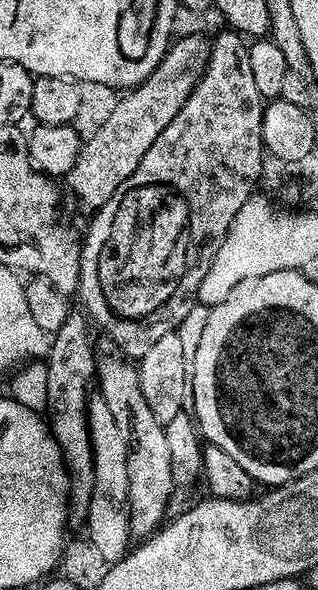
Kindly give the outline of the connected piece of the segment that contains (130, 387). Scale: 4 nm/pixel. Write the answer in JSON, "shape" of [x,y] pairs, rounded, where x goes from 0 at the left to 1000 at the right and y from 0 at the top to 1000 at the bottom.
{"shape":[[[343,603],[330,612],[321,608],[311,617],[314,647],[311,669],[330,676],[336,688],[349,688],[362,715],[374,715],[374,729],[387,729],[387,742],[399,742],[406,751],[399,810],[412,814],[409,898],[421,910],[465,912],[522,886],[519,873],[531,868],[531,853],[550,836],[538,756],[525,749],[519,720],[494,714],[487,702],[475,702],[475,688],[443,653],[440,629],[421,619],[415,624],[399,612],[368,603]]]}

